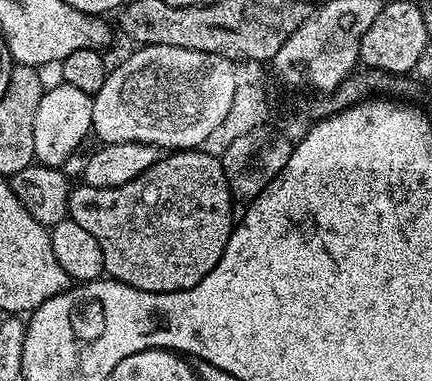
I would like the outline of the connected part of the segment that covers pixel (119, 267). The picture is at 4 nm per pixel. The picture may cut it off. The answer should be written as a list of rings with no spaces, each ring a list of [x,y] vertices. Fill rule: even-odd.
[[[175,150],[164,155],[133,182],[112,188],[92,188],[80,183],[72,187],[67,215],[77,226],[89,230],[101,246],[103,270],[110,279],[146,292],[180,292],[189,290],[217,266],[231,237],[232,192],[220,157],[200,150]]]

